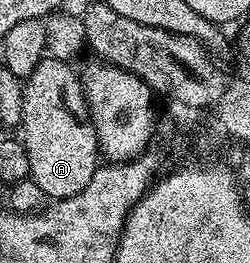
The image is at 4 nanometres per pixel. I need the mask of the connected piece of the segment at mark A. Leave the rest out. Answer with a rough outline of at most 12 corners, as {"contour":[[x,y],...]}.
{"contour":[[44,56],[23,81],[21,140],[47,199],[101,164],[80,74]]}

